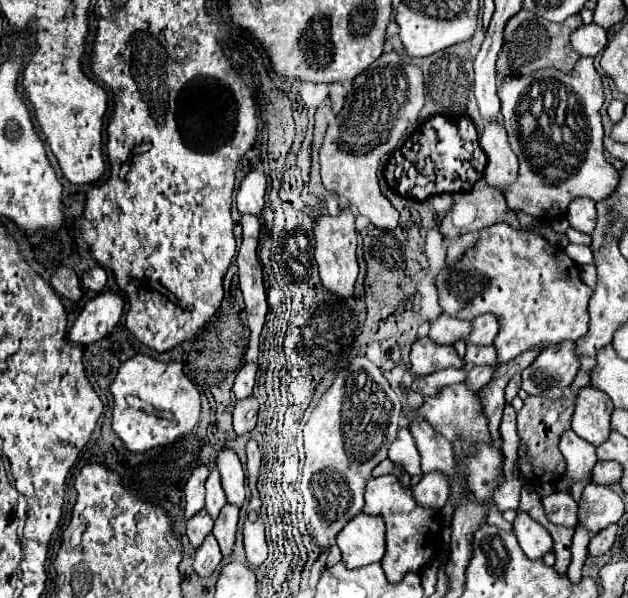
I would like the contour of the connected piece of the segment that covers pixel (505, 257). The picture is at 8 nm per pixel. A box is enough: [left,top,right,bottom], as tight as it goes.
[436,223,592,363]

